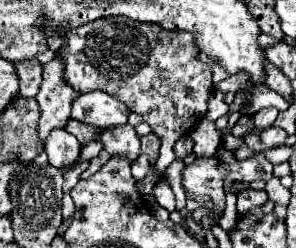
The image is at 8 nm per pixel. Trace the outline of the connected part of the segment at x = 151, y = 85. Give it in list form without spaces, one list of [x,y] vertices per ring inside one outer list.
[[[107,16],[93,22],[87,22],[79,28],[67,28],[63,34],[63,46],[57,50],[57,56],[65,62],[63,80],[77,92],[93,92],[105,90],[119,98],[131,112],[143,116],[143,120],[153,128],[153,132],[161,140],[161,154],[155,162],[157,172],[165,172],[165,168],[175,160],[173,144],[187,134],[195,122],[199,122],[207,112],[207,100],[213,90],[211,66],[203,64],[199,56],[199,48],[195,44],[195,34],[185,30],[165,30],[155,24],[133,22],[121,16]]]

